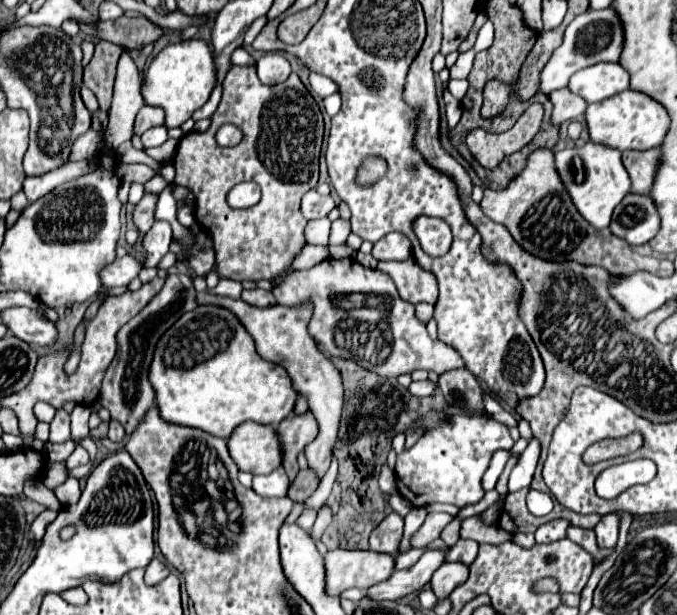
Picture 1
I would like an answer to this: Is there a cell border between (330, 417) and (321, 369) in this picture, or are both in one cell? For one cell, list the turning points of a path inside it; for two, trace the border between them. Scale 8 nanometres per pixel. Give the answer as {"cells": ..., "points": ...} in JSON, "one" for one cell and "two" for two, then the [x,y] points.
{"cells":"one","points":[[321,393]]}

